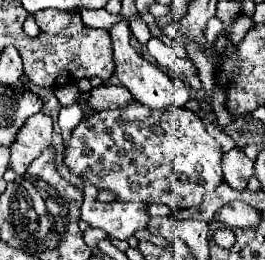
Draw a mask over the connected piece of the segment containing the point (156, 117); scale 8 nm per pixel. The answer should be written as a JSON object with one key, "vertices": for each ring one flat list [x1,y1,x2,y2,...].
{"vertices":[[132,102,126,110,96,112,94,118,80,122,72,130,68,150,64,156,72,174,82,174,100,190,114,190,118,200,140,200,168,204,172,210,198,206,204,194,214,192,222,178,222,150,220,144,206,132,202,118,188,108,170,106,166,110,150,110,140,102]]}

